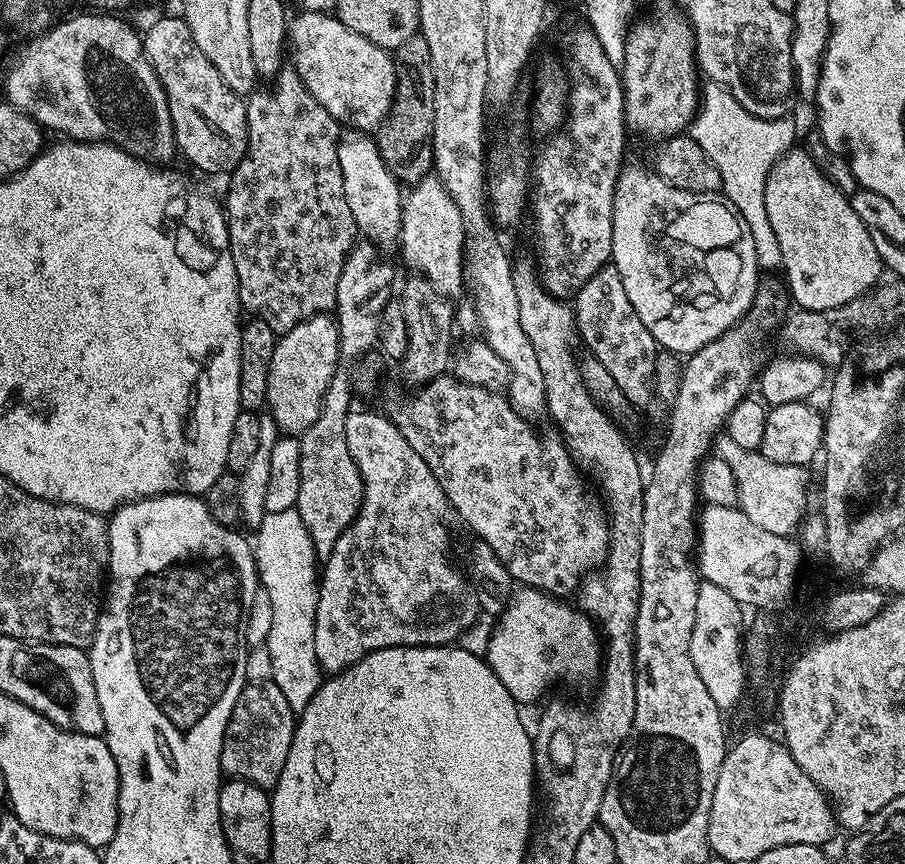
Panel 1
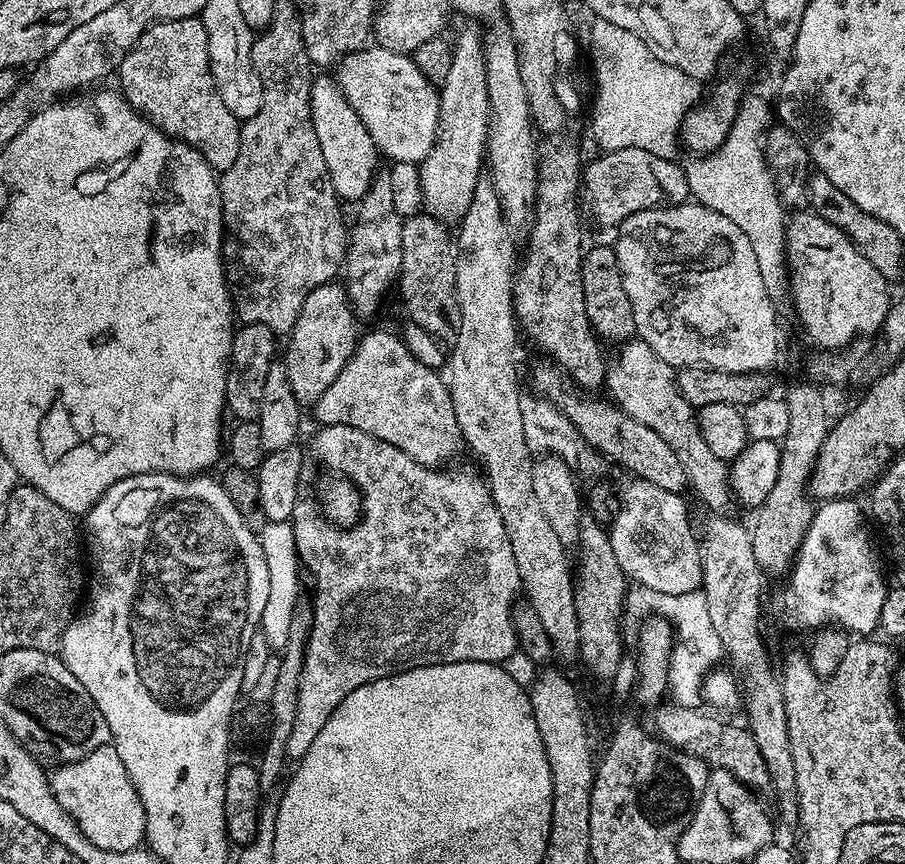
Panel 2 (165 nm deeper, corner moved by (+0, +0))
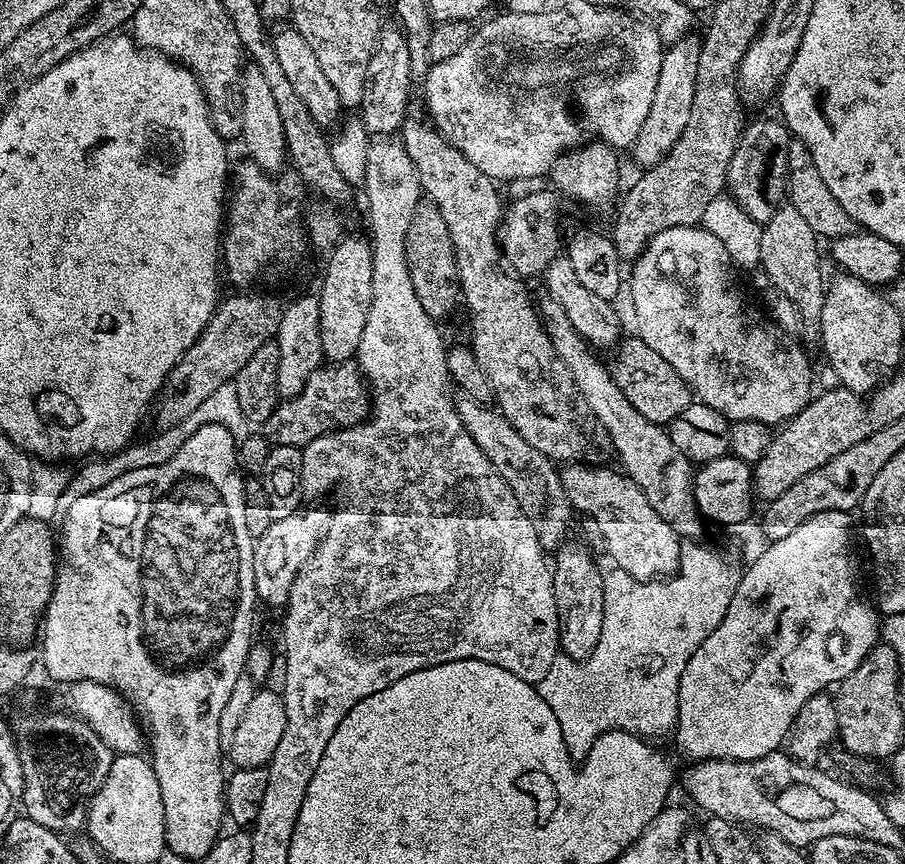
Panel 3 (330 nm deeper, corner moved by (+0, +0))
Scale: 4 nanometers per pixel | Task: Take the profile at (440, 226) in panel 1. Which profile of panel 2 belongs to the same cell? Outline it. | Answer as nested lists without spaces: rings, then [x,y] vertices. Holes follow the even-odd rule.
[[[468,26],[457,34],[452,44],[452,61],[443,84],[439,85],[440,93],[440,131],[436,144],[426,159],[420,161],[420,196],[424,199],[423,211],[435,220],[443,220],[445,225],[452,226],[463,220],[470,202],[474,198],[474,186],[482,178],[482,167],[486,162],[488,146],[488,126],[490,109],[488,107],[488,71],[484,61],[484,37],[479,27]]]

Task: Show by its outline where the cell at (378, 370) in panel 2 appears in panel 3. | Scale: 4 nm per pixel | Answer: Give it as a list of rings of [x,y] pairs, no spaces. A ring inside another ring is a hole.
[[[351,363],[321,366],[314,374],[310,374],[310,378],[306,378],[306,386],[302,386],[299,394],[277,403],[272,417],[268,419],[266,432],[269,437],[276,436],[276,444],[289,444],[303,449],[305,444],[323,436],[329,429],[351,428],[353,424],[361,423],[369,408],[369,389],[361,373]]]

